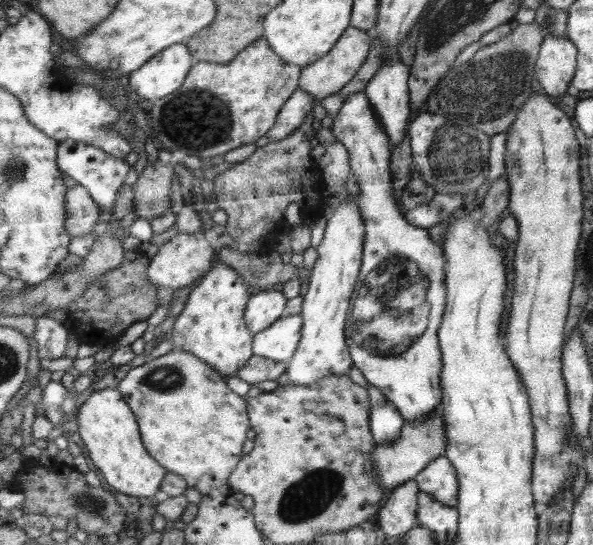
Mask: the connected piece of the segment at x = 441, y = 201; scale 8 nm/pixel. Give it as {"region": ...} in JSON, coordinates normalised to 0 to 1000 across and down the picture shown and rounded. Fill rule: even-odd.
{"region":[[[772,352],[735,354],[725,372],[688,385],[685,404],[695,413],[722,420],[779,385],[781,369],[782,358]]]}

